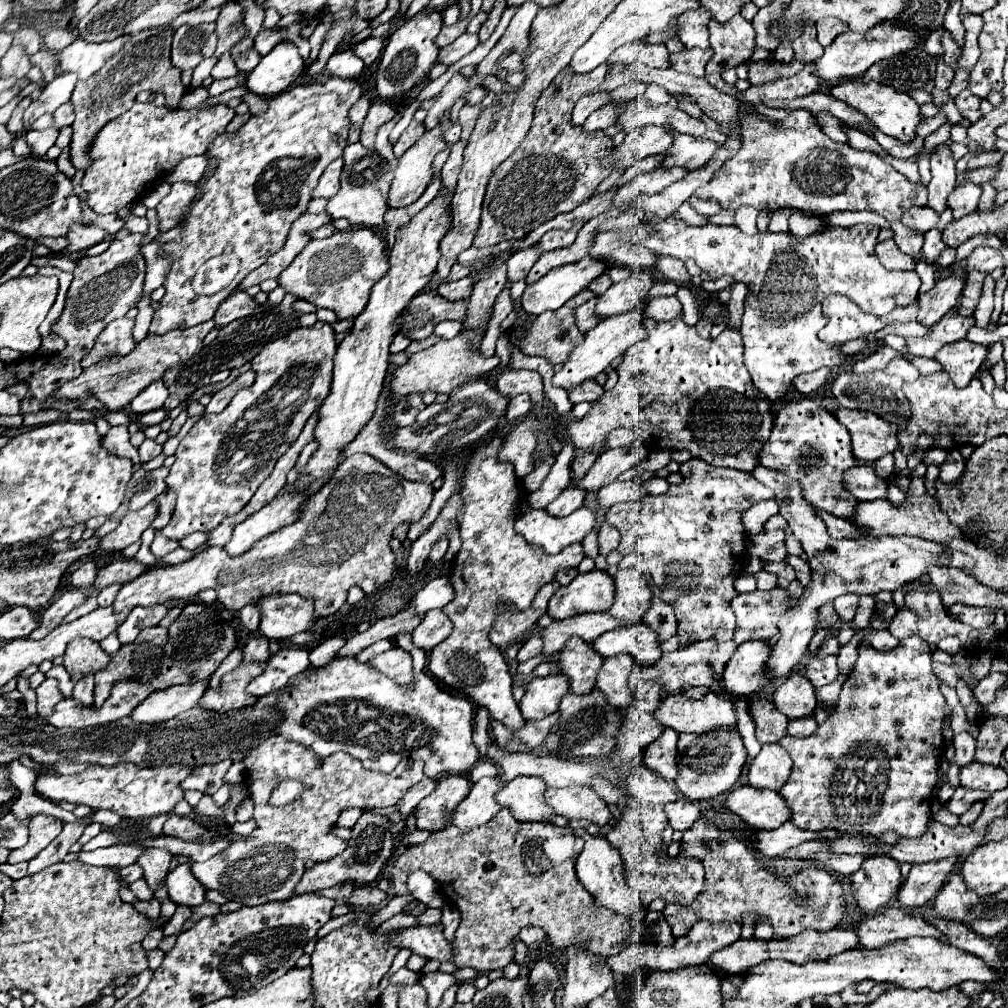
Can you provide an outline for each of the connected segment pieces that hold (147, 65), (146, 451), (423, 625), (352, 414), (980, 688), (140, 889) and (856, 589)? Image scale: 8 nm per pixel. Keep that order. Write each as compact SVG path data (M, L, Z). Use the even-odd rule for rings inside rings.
M147 29L141 35L135 35L135 39L123 47L115 57L111 57L93 77L87 81L79 81L73 95L71 105L75 109L75 123L73 137L69 145L71 163L75 169L85 171L91 167L91 141L95 139L95 133L103 129L109 121L119 117L121 113L129 111L135 103L135 97L143 91L159 91L167 99L167 109L177 109L179 101L187 93L187 87L181 83L181 71L175 69L169 61L171 51L171 31L165 29Z
M145 439L145 441L141 443L141 447L139 447L139 457L141 457L143 463L147 463L147 461L153 459L153 457L157 457L159 453L161 453L161 445L155 443L153 439Z
M433 609L423 617L419 627L411 633L413 637L411 641L415 647L431 651L437 643L447 639L449 633L451 633L451 621L447 619L447 615L441 609Z
M439 193L409 221L407 227L397 231L397 241L389 251L389 271L373 285L365 311L355 317L353 329L337 347L331 393L319 409L319 423L315 427L319 449L309 459L301 475L311 473L313 481L329 477L337 465L339 453L371 419L389 367L389 345L397 335L395 319L411 303L411 299L429 285L439 261L439 241L445 237L449 227L449 211L451 207L447 199L443 199L443 193Z
M989 673L985 679L981 679L977 683L977 687L973 689L975 699L979 701L981 707L991 705L991 701L995 701L995 693L997 689L1005 683L1005 673Z
M143 879L133 881L133 883L129 885L129 889L135 893L135 897L137 897L139 901L151 901L151 897L153 897L153 891L149 889L149 885L147 885Z
M757 465L753 469L753 477L775 491L775 499L781 507L779 513L787 519L795 539L801 541L813 571L813 579L805 587L803 595L789 609L789 613L779 619L779 641L771 647L771 655L765 665L765 671L773 675L773 679L789 675L793 667L809 653L807 647L815 633L817 609L821 605L831 603L845 593L875 595L879 591L893 593L897 587L905 589L907 583L925 581L927 567L939 565L937 559L943 547L919 537L865 537L859 541L833 541L827 533L827 527L823 525L823 519L815 513L815 507L803 497L803 487L799 485L799 481L789 479L785 477L785 473L767 469L763 465Z

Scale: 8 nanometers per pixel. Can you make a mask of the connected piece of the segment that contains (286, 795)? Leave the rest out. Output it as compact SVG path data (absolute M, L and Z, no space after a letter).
M287 779L287 781L281 781L271 797L269 797L269 805L271 807L283 807L283 805L289 805L291 801L295 801L295 797L299 797L299 793L303 793L303 785L301 781L295 781L295 779Z

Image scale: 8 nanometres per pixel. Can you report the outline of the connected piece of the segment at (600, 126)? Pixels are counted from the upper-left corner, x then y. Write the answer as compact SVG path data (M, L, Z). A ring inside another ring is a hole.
M611 104L604 105L602 109L593 112L583 123L582 128L585 132L606 130L613 125L617 117L621 114L620 107L613 107Z

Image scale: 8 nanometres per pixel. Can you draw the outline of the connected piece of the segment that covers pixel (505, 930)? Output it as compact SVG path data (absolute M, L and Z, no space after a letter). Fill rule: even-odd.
M501 809L491 821L487 821L485 825L479 825L471 831L461 831L459 827L447 827L439 833L431 833L427 837L425 843L419 843L419 845L413 845L413 847L407 847L399 857L397 861L393 863L393 871L391 871L391 893L393 895L405 895L407 893L407 875L415 869L421 869L425 873L429 873L437 885L445 885L445 897L459 909L461 913L461 929L455 931L455 951L453 951L453 957L451 961L457 965L457 967L473 967L473 969L479 969L479 971L493 971L493 969L503 969L507 967L513 957L515 957L515 939L519 937L521 929L523 927L541 927L545 933L547 933L547 943L551 947L557 947L557 949L567 949L571 945L577 945L577 943L583 943L585 951L589 953L595 953L595 955L613 955L613 953L619 953L621 947L623 947L623 937L625 933L630 931L629 920L623 915L611 913L607 911L607 907L597 907L595 903L595 897L591 897L583 885L579 883L577 875L575 875L575 859L577 859L577 853L575 853L575 835L573 835L573 829L571 827L555 827L551 823L521 823L521 821L515 821L515 817L511 815L509 809Z

